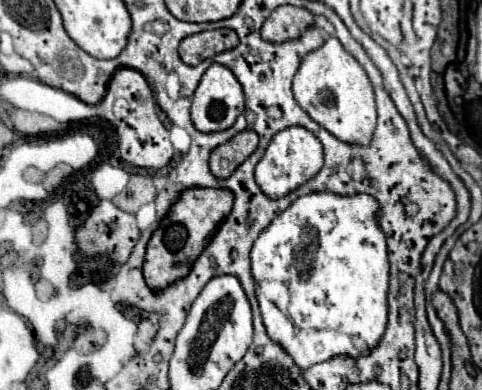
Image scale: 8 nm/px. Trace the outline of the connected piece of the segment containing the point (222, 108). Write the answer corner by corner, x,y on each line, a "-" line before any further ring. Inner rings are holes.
213,63
203,73
199,87
193,93
193,105
191,105
193,125
205,133
221,131
221,129
231,127
235,123
235,117
239,117
239,113
243,113
243,109
245,109
245,95
243,95
243,87
241,87
239,79
225,65

